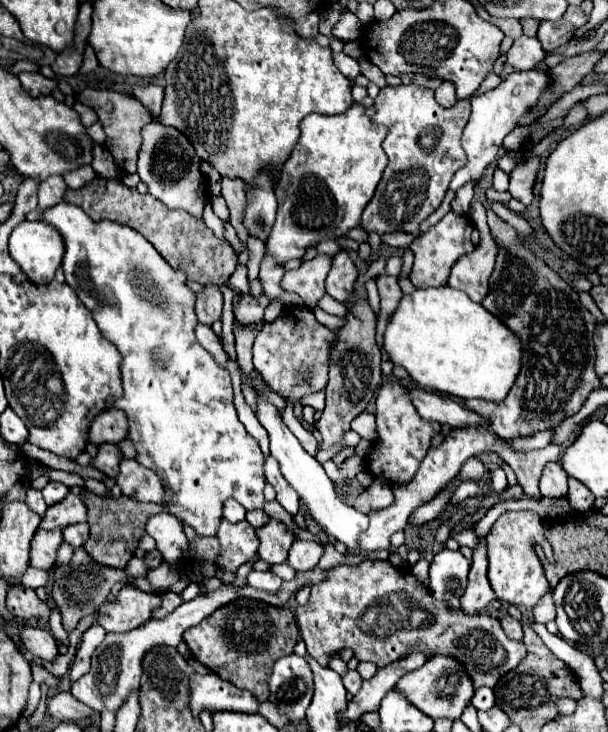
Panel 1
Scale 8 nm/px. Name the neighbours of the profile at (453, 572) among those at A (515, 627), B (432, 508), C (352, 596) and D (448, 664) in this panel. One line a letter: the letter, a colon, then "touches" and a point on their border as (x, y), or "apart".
A: apart
B: apart
C: touches (434, 595)
D: apart

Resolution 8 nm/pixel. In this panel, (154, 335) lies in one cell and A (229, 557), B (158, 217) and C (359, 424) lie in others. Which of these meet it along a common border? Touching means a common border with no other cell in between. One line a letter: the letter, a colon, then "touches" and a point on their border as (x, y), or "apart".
A: touches (218, 526)
B: touches (134, 230)
C: apart

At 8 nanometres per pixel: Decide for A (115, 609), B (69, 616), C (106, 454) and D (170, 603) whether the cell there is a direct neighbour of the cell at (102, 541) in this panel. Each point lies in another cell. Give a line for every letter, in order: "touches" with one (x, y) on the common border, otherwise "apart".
A: apart
B: touches (99, 562)
C: apart
D: apart

